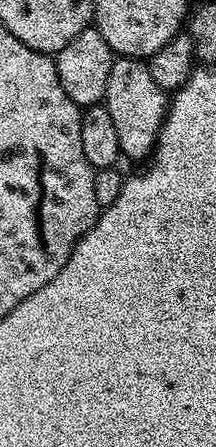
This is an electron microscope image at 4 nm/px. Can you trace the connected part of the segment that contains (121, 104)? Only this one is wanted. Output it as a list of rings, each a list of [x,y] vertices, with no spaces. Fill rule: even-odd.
[[[114,57],[111,76],[107,76],[107,92],[103,99],[111,121],[115,123],[115,133],[119,136],[122,155],[129,158],[148,159],[152,155],[161,125],[165,122],[167,91],[155,84],[149,71],[148,61],[139,58]]]

